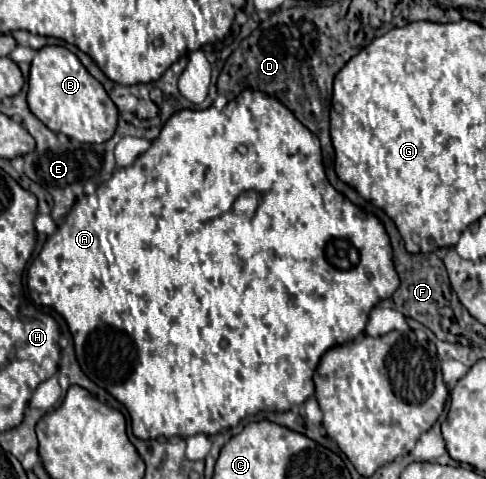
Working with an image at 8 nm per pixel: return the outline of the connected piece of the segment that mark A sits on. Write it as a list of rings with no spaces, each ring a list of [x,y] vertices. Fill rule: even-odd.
[[[252,89],[242,91],[222,109],[212,105],[204,111],[184,109],[174,113],[146,153],[132,165],[116,169],[114,175],[98,187],[96,195],[87,196],[72,207],[28,269],[28,293],[32,301],[58,311],[66,319],[82,371],[128,409],[132,433],[138,439],[168,439],[174,435],[186,439],[196,433],[216,435],[236,427],[250,413],[288,411],[294,405],[302,405],[314,395],[312,377],[324,353],[362,335],[370,311],[380,301],[390,299],[396,287],[400,287],[400,279],[382,223],[372,213],[352,205],[328,183],[316,135],[278,99]],[[238,145],[244,145],[248,151],[244,155],[238,153]]]

